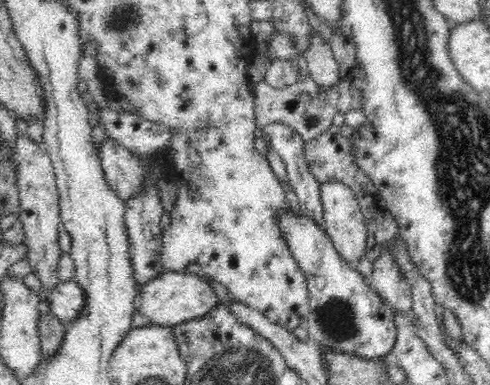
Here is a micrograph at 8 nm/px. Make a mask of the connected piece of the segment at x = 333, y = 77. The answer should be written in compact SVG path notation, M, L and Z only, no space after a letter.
M312 34L308 50L302 54L307 60L310 76L316 84L331 87L342 79L331 44L324 42L320 34Z

